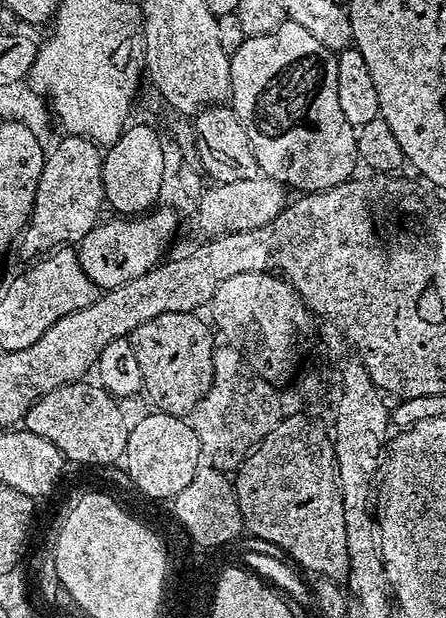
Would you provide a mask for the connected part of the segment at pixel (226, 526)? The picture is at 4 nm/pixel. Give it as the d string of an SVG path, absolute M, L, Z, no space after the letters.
M201 467L194 479L190 479L190 483L186 483L186 487L182 487L182 491L178 491L178 495L172 498L170 508L177 523L188 531L189 539L198 543L228 545L244 529L236 486L227 472L218 469Z

